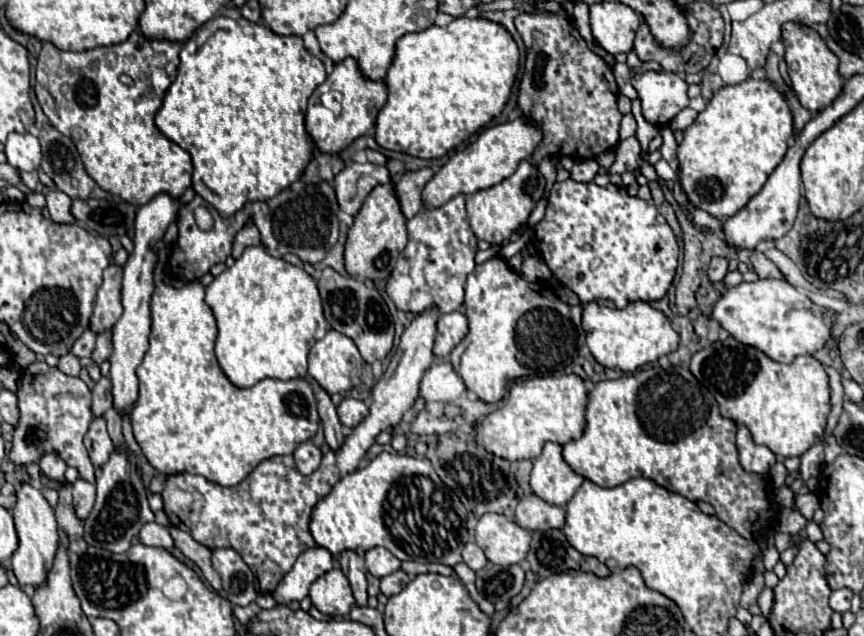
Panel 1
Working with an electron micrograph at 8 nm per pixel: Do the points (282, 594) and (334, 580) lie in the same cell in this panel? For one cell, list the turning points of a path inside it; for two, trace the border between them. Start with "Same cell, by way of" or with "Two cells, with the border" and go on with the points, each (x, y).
Two cells, with the border (309, 596), (310, 586), (318, 578), (320, 578), (320, 576), (323, 576), (326, 572), (333, 570), (337, 565)

